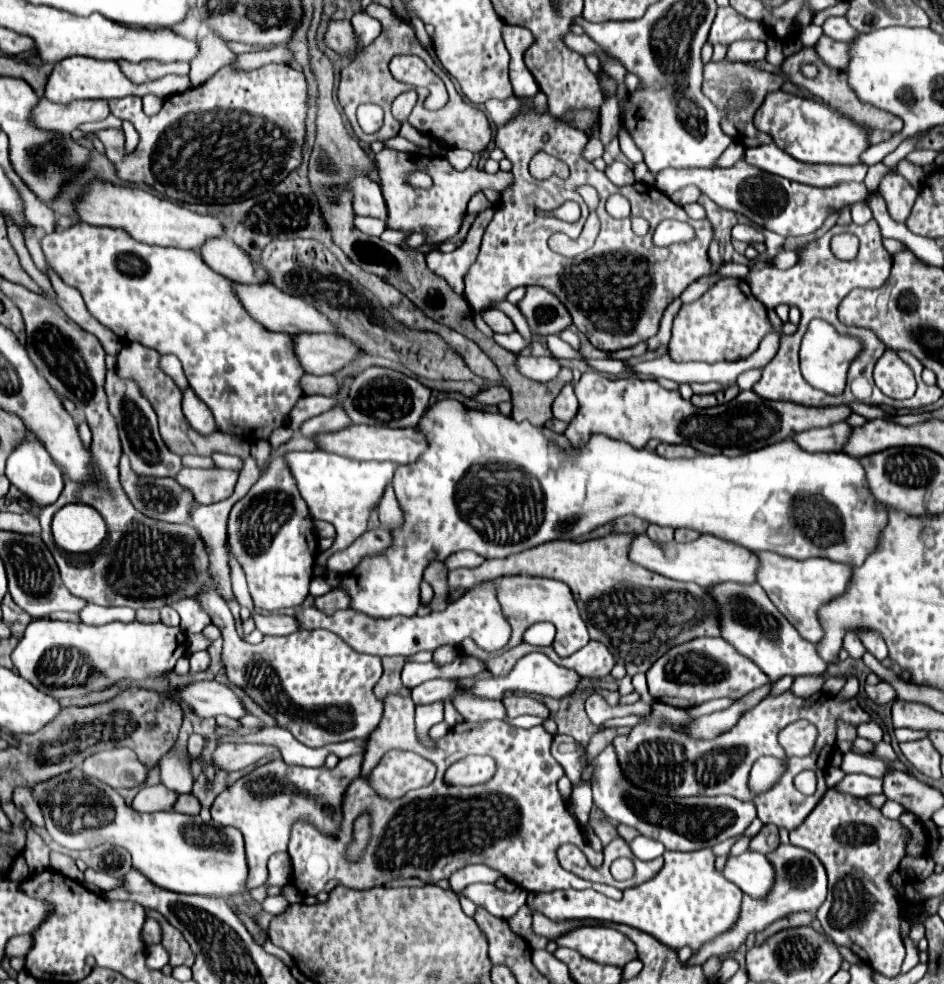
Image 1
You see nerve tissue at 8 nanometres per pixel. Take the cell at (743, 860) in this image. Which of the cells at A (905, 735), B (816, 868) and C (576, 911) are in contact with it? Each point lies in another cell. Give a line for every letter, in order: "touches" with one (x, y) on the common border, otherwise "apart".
A: apart
B: touches (772, 885)
C: touches (732, 882)

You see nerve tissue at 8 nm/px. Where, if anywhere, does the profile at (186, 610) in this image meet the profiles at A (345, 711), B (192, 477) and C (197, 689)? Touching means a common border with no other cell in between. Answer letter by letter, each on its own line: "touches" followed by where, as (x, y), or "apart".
A: touches (203, 608)
B: apart
C: apart

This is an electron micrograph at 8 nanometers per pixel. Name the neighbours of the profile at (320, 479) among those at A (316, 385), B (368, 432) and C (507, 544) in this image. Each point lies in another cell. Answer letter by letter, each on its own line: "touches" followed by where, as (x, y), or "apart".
A: apart
B: touches (358, 459)
C: touches (394, 474)

